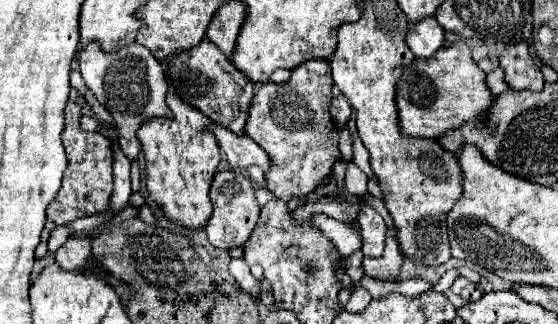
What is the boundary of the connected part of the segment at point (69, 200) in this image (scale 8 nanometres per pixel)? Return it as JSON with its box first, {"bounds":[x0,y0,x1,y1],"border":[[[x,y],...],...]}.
{"bounds":[46,102,112,224],"border":[[[68,102],[66,106],[66,126],[62,132],[62,142],[68,154],[68,168],[62,178],[62,188],[56,198],[46,208],[46,218],[54,224],[68,224],[84,216],[106,212],[112,196],[112,144],[106,136],[96,132],[84,132],[80,128],[82,110],[76,102]]]}

